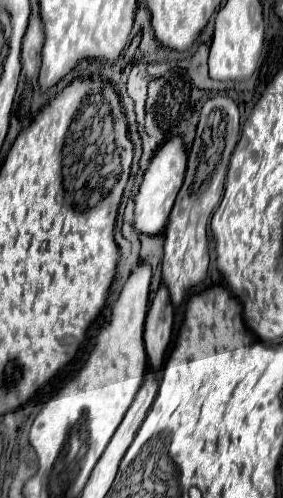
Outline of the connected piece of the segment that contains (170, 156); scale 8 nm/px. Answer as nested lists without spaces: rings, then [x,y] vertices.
[[[173,137],[173,141],[165,141],[165,145],[161,145],[155,153],[155,157],[151,159],[145,175],[143,175],[143,183],[139,187],[139,193],[135,195],[135,221],[133,227],[139,233],[145,235],[159,235],[169,219],[173,201],[183,185],[183,177],[185,177],[185,167],[187,167],[187,153],[183,149],[181,137]]]

